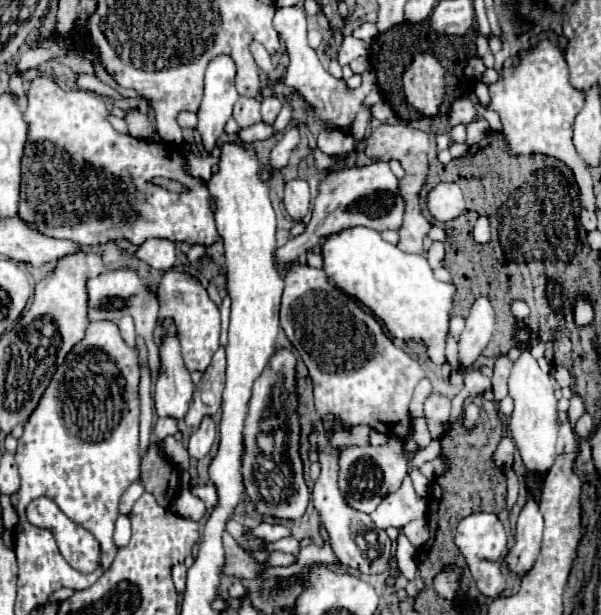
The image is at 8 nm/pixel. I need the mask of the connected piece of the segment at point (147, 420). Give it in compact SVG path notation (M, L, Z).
M141 369L139 393L141 393L141 449L145 451L145 447L147 447L149 439L151 439L153 423L155 423L155 405L153 405L153 397L151 397L149 369Z

